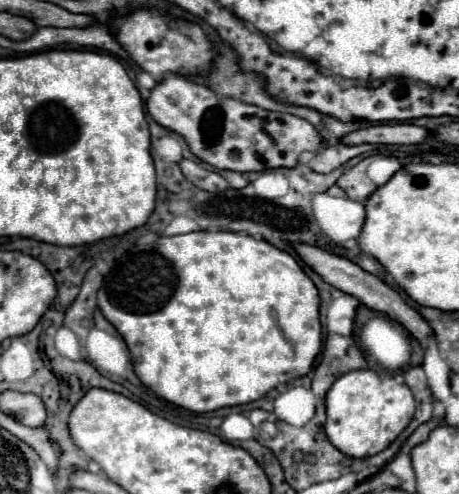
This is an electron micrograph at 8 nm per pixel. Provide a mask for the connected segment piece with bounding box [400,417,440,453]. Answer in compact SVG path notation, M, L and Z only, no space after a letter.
M434 417L434 419L430 419L428 423L424 423L424 425L420 425L412 435L410 435L410 439L402 445L402 449L400 449L400 453L408 453L412 447L416 447L418 443L422 443L422 441L426 441L426 437L430 435L430 431L434 429L434 427L438 427L440 425L440 419L438 417Z

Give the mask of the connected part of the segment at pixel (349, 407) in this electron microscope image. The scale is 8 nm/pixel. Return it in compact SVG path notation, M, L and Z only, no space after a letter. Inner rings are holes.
M358 369L354 373L346 373L342 377L338 377L338 381L334 381L334 385L330 387L328 395L326 395L326 435L330 439L330 443L342 451L348 457L356 457L356 459L364 459L364 457L372 457L380 451L384 451L412 421L414 417L414 397L410 393L410 389L404 383L398 383L392 375L378 375L372 369Z

